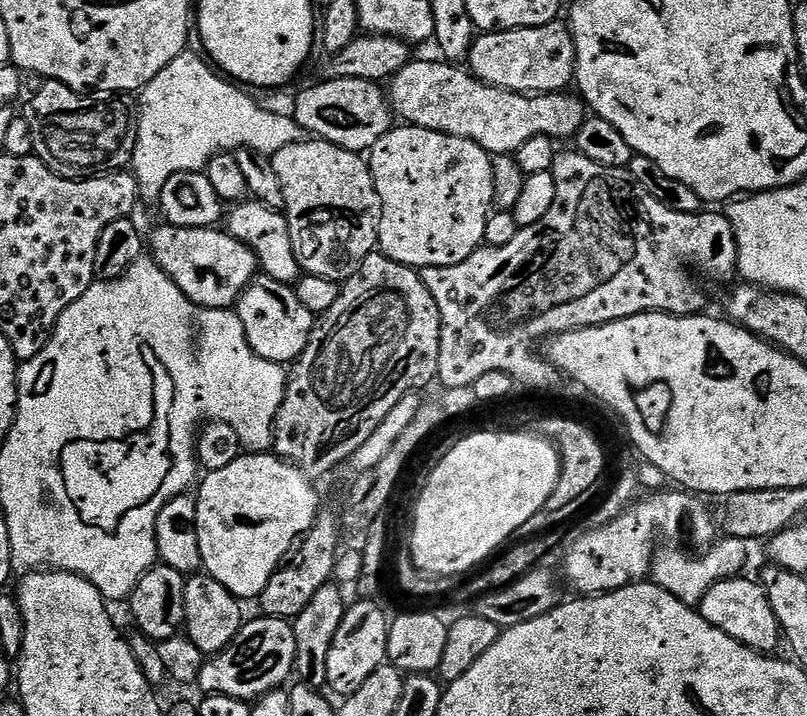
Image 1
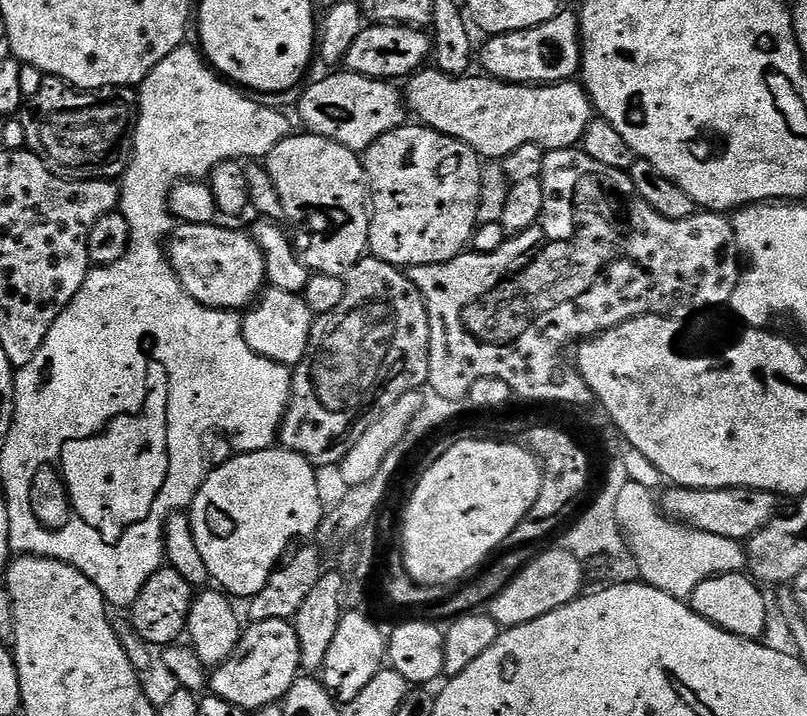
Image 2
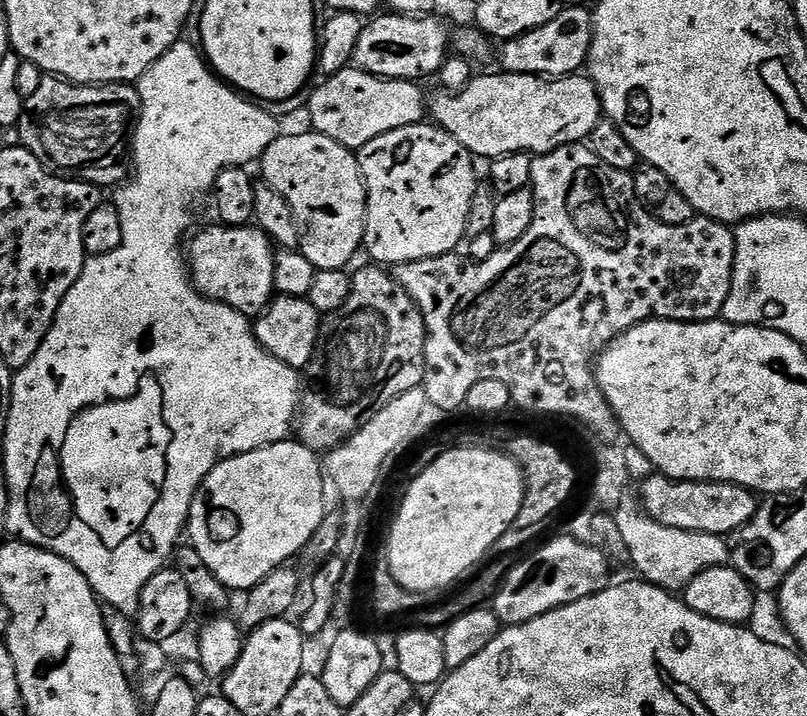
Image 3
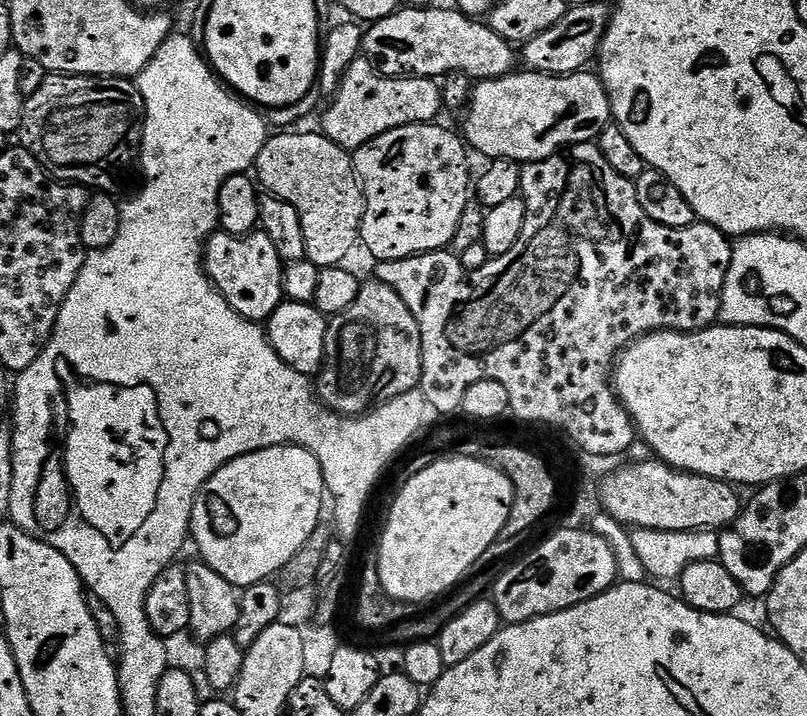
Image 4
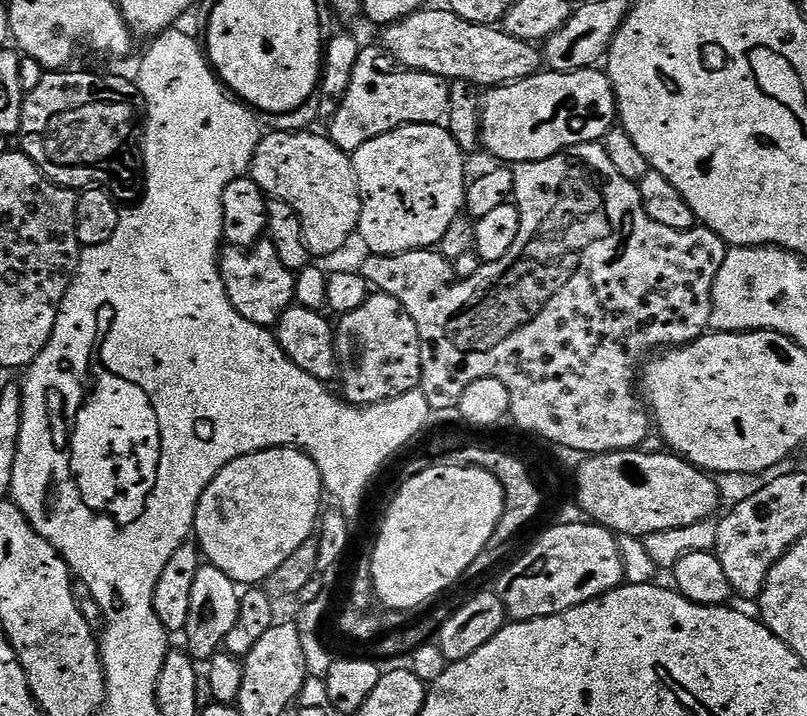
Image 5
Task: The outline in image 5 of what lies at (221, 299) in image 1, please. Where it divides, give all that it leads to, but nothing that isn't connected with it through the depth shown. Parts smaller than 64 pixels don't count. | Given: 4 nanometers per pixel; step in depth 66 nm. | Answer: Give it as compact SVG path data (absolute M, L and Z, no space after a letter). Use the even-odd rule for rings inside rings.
M267 238L253 248L225 247L220 253L220 273L234 310L258 326L271 329L280 321L282 314L293 307L296 276L286 270L282 258L278 258L278 250L274 250L271 240Z

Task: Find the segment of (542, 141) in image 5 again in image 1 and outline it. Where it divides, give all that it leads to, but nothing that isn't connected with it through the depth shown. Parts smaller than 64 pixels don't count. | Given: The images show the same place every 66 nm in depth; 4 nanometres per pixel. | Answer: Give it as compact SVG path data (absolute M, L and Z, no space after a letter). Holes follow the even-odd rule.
M413 59L391 77L387 85L386 95L395 115L399 119L401 116L405 125L473 140L489 154L514 154L527 140L539 136L551 136L560 142L563 136L575 137L577 130L584 125L585 105L575 95L568 96L567 91L547 94L512 92L509 88L484 84L463 67L436 60Z

